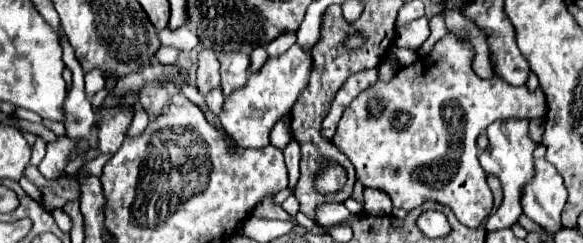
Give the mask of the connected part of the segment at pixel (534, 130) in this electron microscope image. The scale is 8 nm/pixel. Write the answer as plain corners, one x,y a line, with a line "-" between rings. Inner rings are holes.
544,118
531,120
529,123
529,135
535,142
541,142
544,133

